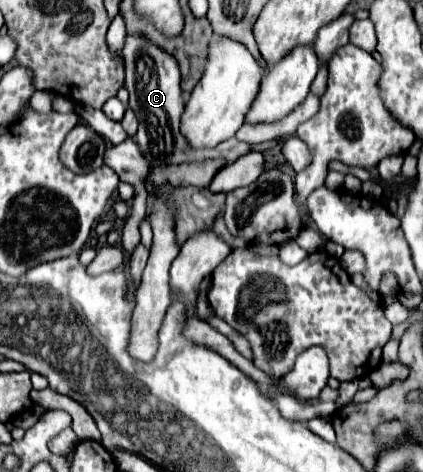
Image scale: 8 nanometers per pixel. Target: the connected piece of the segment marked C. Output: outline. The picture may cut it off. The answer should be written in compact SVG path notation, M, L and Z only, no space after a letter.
M126 36L124 60L126 60L126 88L130 92L128 104L134 110L134 114L138 114L138 122L140 122L134 138L140 146L140 152L148 160L150 168L168 166L168 164L184 164L184 162L186 164L202 162L208 158L220 158L220 160L232 162L244 156L252 148L250 144L240 142L236 138L220 142L216 148L192 148L186 136L180 132L184 100L182 100L180 70L178 70L176 60L140 36Z

